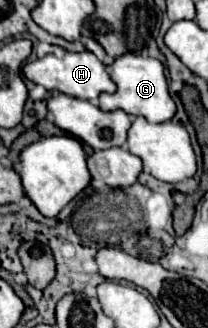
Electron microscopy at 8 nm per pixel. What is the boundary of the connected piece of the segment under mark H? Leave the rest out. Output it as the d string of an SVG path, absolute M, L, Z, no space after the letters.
M66 51L66 55L62 59L58 59L56 55L46 55L42 59L28 61L22 71L30 81L46 87L48 91L60 91L60 93L66 93L66 95L78 97L78 99L96 101L100 93L114 93L116 91L116 85L110 79L110 75L106 73L104 63L100 63L98 57L90 51L82 51L82 53Z

